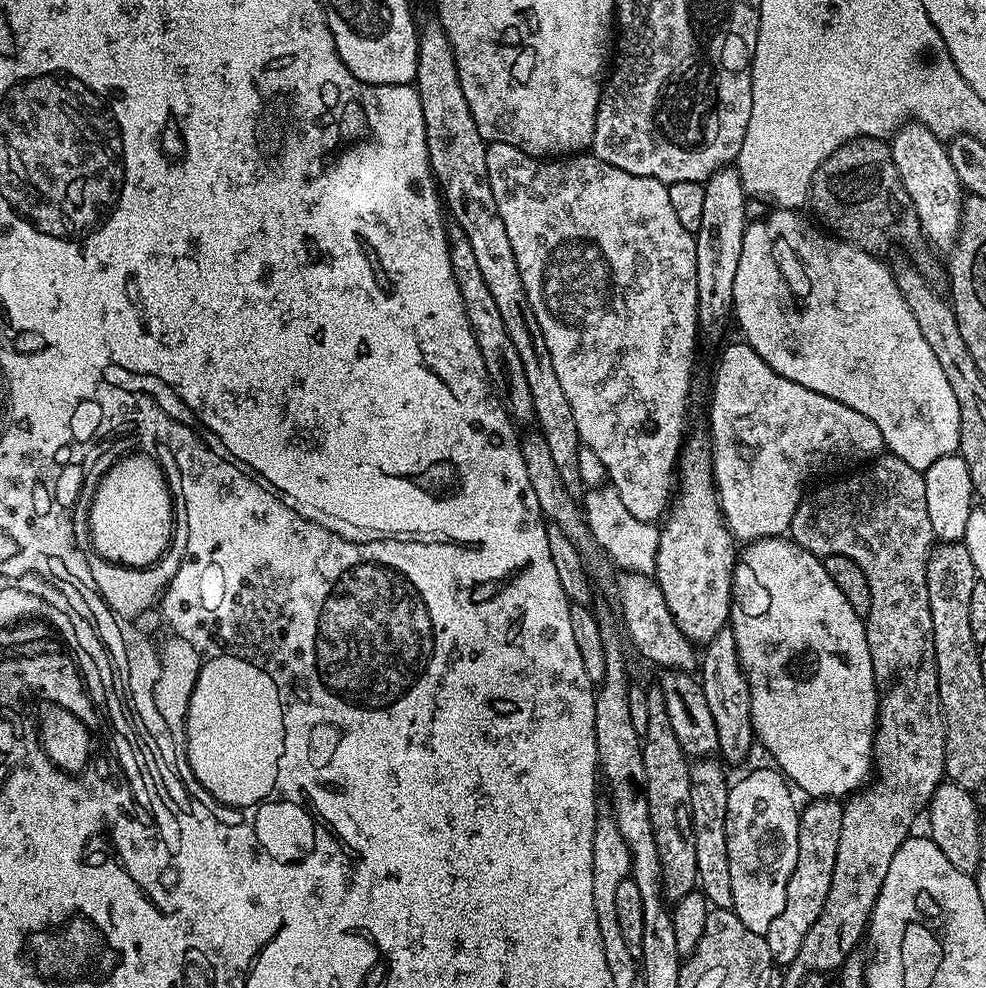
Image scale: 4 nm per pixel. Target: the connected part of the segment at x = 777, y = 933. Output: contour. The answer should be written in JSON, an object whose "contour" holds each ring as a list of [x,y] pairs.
{"contour":[[[812,798],[808,805],[799,809],[800,825],[798,826],[798,862],[794,862],[794,874],[790,874],[790,882],[786,882],[786,906],[782,906],[782,914],[770,922],[770,930],[764,937],[770,946],[770,954],[777,965],[787,966],[794,962],[806,933],[810,926],[818,922],[818,914],[822,914],[822,906],[826,906],[826,894],[830,894],[830,878],[834,878],[834,858],[838,858],[838,834],[842,834],[842,814],[844,804],[836,798]]]}

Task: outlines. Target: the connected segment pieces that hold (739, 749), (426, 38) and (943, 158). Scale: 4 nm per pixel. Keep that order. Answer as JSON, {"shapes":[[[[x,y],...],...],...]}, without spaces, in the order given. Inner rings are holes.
{"shapes":[[[[726,627],[705,645],[698,660],[698,679],[704,685],[706,703],[714,717],[714,730],[718,730],[719,759],[725,765],[740,764],[752,752],[756,731],[752,729],[750,714],[750,686],[738,658],[738,642],[734,642],[731,627]]],[[[439,22],[428,24],[425,28],[423,25],[418,39],[420,49],[414,87],[422,102],[432,174],[442,189],[442,200],[451,219],[453,216],[454,224],[465,232],[474,250],[479,271],[502,314],[511,341],[518,352],[524,352],[524,356],[532,360],[532,356],[540,356],[540,352],[544,352],[544,339],[538,318],[534,318],[530,298],[526,298],[526,286],[522,286],[522,274],[518,270],[518,262],[514,262],[514,250],[510,247],[506,226],[502,226],[498,206],[494,206],[490,174],[486,170],[488,144],[482,134],[478,134],[474,114],[470,114],[470,106],[466,106],[466,94],[462,94],[462,82],[458,80],[456,55],[443,25]]],[[[908,122],[891,133],[890,147],[894,166],[898,166],[898,174],[902,178],[904,195],[916,211],[923,239],[928,239],[943,254],[951,253],[960,233],[966,192],[951,165],[945,141],[926,126]]]]}

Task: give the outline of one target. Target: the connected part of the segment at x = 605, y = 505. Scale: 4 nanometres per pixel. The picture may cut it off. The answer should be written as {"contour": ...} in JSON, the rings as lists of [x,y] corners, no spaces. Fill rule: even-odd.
{"contour":[[[611,486],[589,487],[582,496],[582,511],[590,526],[592,539],[602,553],[605,552],[624,572],[636,572],[640,576],[652,576],[656,570],[658,558],[658,542],[660,528],[655,523],[647,524],[642,518],[634,518],[622,498],[618,498],[618,490]]]}

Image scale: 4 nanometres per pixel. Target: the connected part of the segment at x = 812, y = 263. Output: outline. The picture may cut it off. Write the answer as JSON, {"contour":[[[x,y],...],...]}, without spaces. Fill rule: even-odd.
{"contour":[[[776,208],[765,214],[761,220],[753,219],[742,238],[742,258],[738,258],[738,275],[734,278],[734,324],[740,327],[743,343],[748,344],[770,366],[770,370],[778,370],[782,378],[790,378],[790,382],[798,382],[798,386],[806,386],[806,390],[814,390],[818,394],[826,394],[826,398],[834,398],[834,402],[842,402],[842,406],[850,406],[850,410],[858,410],[858,414],[866,414],[884,439],[884,447],[893,456],[932,456],[932,464],[940,458],[940,428],[944,432],[952,432],[952,420],[960,420],[960,407],[958,398],[948,400],[948,396],[954,396],[954,390],[942,366],[935,356],[934,350],[926,338],[922,338],[922,330],[918,321],[906,306],[906,298],[902,290],[898,290],[896,278],[891,267],[880,261],[879,255],[867,252],[861,248],[855,248],[852,244],[846,244],[839,238],[829,234],[823,227],[817,226],[811,219],[800,216],[799,211],[791,208]]]}

